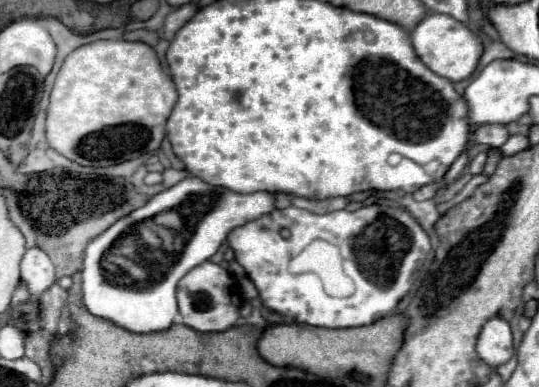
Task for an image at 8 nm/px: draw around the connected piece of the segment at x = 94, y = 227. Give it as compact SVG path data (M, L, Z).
M133 193L133 197L129 201L125 201L121 207L117 207L115 211L103 213L99 217L89 217L89 219L69 227L65 233L61 233L57 237L39 235L37 247L43 249L51 257L53 265L57 267L59 277L73 275L83 269L83 249L87 247L87 243L91 239L95 239L99 233L103 233L105 229L109 229L117 219L121 219L127 213L131 213L133 209L141 207L143 201L145 201L143 195Z

